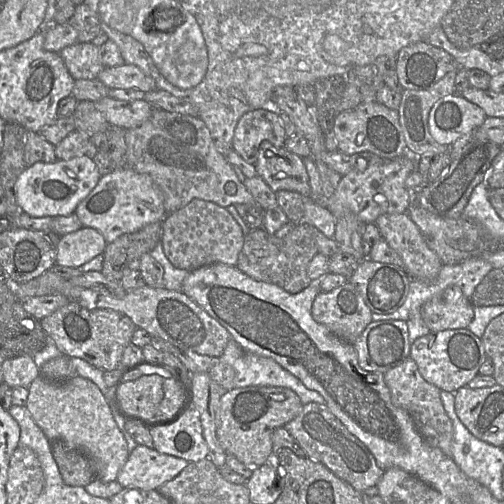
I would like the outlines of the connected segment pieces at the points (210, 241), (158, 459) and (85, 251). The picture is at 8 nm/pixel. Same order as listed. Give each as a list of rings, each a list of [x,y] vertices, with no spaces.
[[[194,199],[162,220],[161,242],[164,254],[173,266],[190,272],[216,263],[236,266],[244,245],[244,235],[226,208],[210,201]]]
[[[137,445],[128,456],[116,481],[123,488],[158,490],[176,477],[188,461],[158,452],[154,447]]]
[[[82,227],[60,237],[56,264],[79,268],[97,255],[103,254],[107,244],[98,230]]]

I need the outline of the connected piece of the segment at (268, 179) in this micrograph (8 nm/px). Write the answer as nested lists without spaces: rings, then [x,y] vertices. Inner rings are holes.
[[[263,141],[255,163],[257,175],[274,191],[294,191],[309,197],[311,187],[303,159],[286,150],[276,148],[272,143]]]

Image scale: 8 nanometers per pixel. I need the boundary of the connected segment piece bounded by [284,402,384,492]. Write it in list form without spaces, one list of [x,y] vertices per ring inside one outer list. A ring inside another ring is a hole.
[[[314,402],[304,404],[299,414],[284,428],[305,451],[306,457],[325,465],[356,491],[363,492],[375,487],[384,473],[366,445],[351,434],[325,404]]]

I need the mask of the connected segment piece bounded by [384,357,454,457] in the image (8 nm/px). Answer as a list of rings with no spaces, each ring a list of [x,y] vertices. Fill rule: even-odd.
[[[410,357],[384,373],[384,381],[389,389],[392,403],[412,418],[415,428],[425,442],[452,457],[453,424],[443,407],[441,390],[421,376],[416,363]]]

